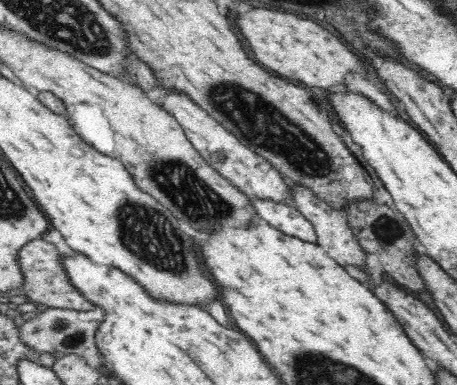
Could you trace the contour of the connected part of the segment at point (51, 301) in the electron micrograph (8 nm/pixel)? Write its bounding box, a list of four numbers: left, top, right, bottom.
[17,238,93,311]

